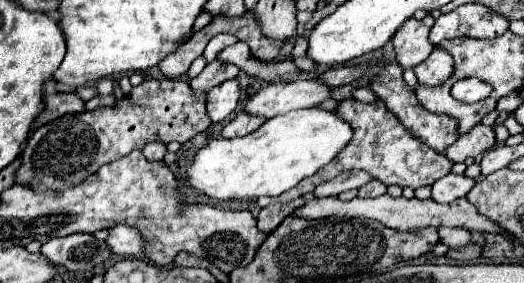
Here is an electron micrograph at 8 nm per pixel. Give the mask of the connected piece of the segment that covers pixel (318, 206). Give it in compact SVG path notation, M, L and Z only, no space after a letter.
M387 193L381 195L381 197L375 197L375 199L355 197L351 201L341 201L339 197L325 197L325 199L307 201L303 207L297 207L291 215L299 217L299 219L321 219L321 217L331 217L331 215L337 215L337 217L367 217L367 219L381 221L385 227L391 227L391 229L397 229L397 231L421 229L421 227L441 227L441 225L465 227L465 229L471 229L471 231L489 231L489 233L501 231L497 225L493 225L493 221L479 215L477 209L471 207L471 203L465 197L455 199L453 203L445 203L445 205L441 205L433 199L423 199L423 201L417 199L417 197L405 199L405 197L391 197Z

